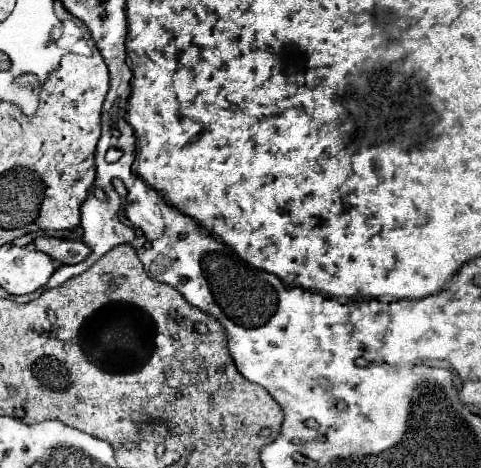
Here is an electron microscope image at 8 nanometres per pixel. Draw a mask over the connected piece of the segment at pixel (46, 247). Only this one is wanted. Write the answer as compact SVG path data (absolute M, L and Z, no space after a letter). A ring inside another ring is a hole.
M41 235L33 243L39 251L45 251L55 261L69 263L69 265L81 263L91 255L91 247L87 247L83 241L69 241L69 239L55 239L55 237Z

